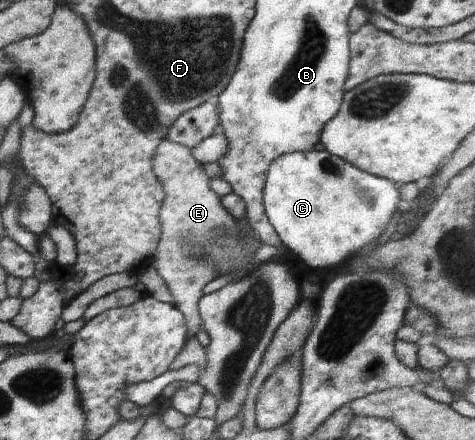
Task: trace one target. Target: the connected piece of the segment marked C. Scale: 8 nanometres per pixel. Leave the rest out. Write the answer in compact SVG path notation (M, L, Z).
M324 147L278 157L270 165L263 194L265 215L278 233L282 245L291 254L303 259L312 271L333 269L349 257L361 254L383 233L395 215L400 199L399 186L395 182L356 168L343 158L330 154Z

